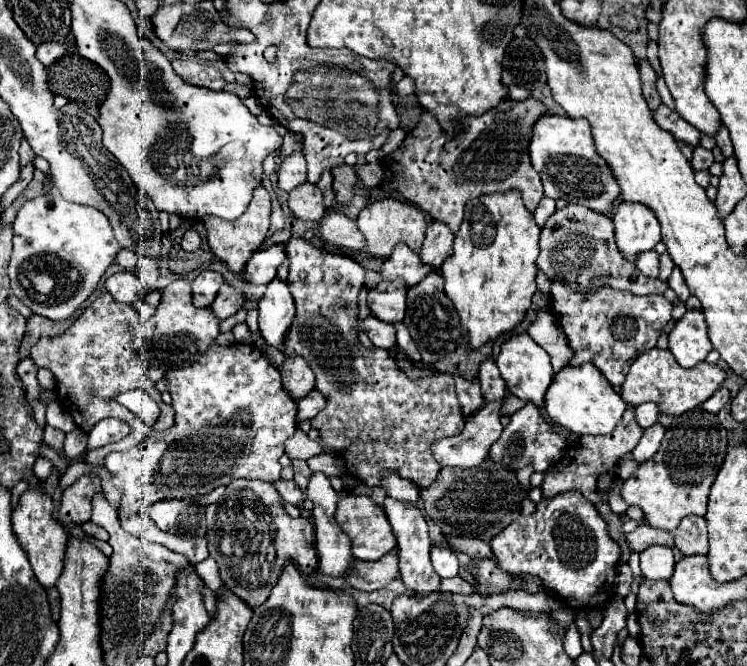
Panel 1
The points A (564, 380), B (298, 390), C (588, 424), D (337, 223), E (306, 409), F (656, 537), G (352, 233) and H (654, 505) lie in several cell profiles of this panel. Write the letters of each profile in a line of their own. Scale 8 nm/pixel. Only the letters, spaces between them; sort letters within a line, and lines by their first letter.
A C
B
D G
E
F
H

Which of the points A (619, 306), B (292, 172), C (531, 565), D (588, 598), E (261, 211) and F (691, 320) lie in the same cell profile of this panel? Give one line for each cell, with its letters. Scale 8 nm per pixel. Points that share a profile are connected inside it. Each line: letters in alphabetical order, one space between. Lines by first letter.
A
B
C D
E
F

